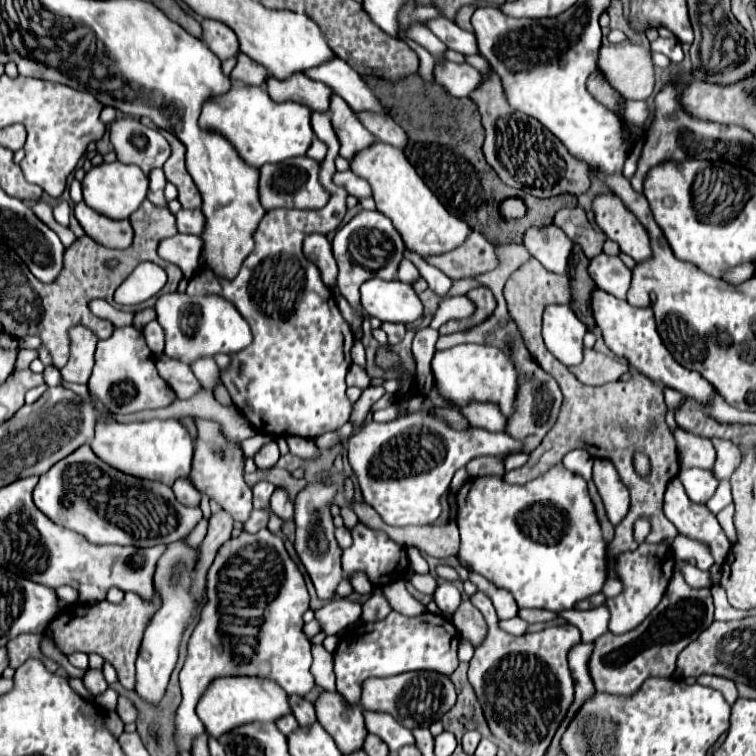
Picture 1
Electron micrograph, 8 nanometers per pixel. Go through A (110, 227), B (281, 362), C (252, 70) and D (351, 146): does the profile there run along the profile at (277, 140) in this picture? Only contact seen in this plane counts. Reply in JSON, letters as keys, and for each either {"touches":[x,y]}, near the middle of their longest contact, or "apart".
{"A":"apart","B":{"touches":[311,125]},"C":{"touches":[247,84]},"D":"apart"}

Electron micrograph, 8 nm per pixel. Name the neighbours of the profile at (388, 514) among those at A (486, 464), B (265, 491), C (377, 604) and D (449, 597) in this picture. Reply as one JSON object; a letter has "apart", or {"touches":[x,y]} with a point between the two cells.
{"A":{"touches":[483,455]},"B":"apart","C":"apart","D":"apart"}

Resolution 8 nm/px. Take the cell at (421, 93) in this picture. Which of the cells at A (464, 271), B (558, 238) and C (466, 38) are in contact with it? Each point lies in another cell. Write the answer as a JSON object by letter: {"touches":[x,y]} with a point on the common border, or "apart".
{"A":{"touches":[485,237]},"B":{"touches":[535,227]},"C":"apart"}

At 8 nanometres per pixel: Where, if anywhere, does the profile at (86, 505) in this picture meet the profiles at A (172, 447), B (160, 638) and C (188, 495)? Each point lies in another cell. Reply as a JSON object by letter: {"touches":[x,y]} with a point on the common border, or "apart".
{"A":{"touches":[124,471]},"B":{"touches":[174,541]},"C":{"touches":[181,501]}}

